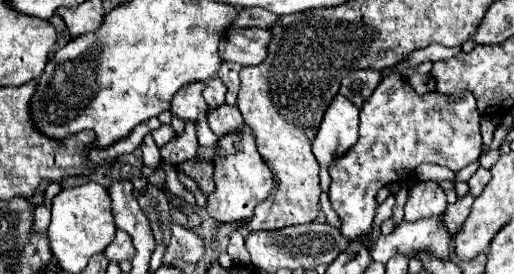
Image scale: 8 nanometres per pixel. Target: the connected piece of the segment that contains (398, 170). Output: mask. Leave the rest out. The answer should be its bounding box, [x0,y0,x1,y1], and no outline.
[328,76,480,238]

